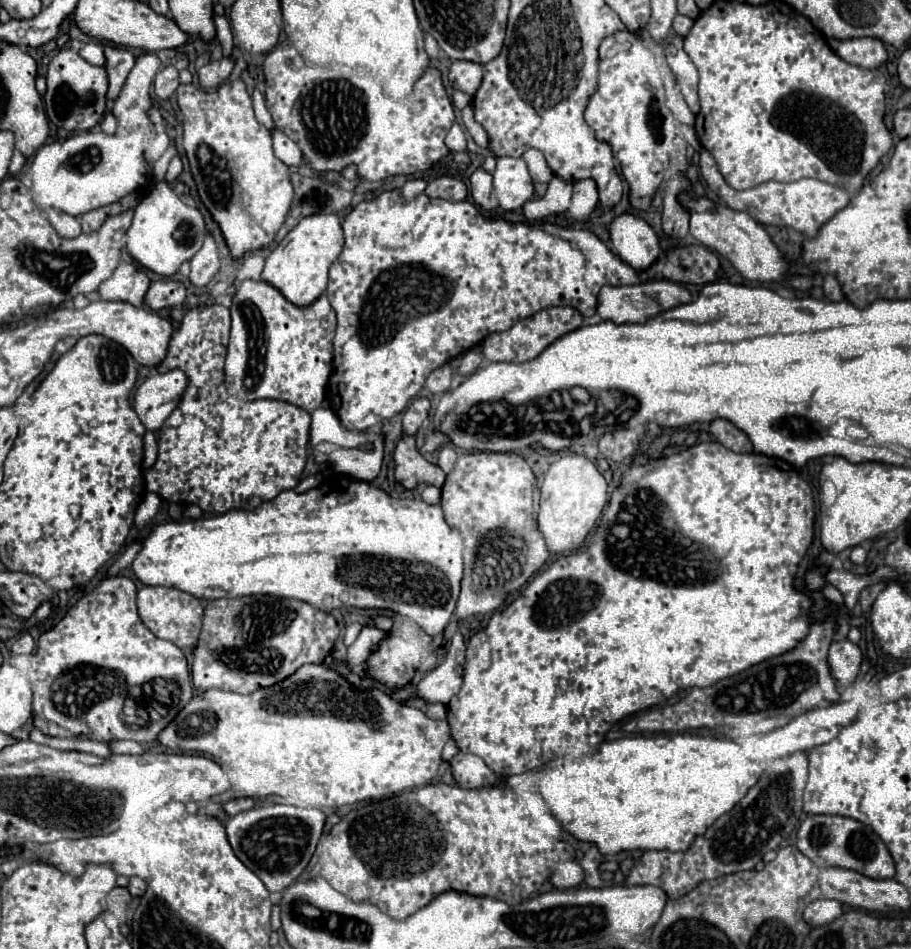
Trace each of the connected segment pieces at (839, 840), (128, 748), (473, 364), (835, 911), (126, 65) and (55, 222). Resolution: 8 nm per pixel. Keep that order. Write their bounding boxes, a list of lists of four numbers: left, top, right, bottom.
[[796,816,894,878],[108,740,144,754],[458,352,482,376],[804,898,842,926],[104,44,134,100],[44,208,82,238]]

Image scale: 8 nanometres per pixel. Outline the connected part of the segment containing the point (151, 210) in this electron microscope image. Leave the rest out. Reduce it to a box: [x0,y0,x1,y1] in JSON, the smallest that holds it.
[126,182,206,276]

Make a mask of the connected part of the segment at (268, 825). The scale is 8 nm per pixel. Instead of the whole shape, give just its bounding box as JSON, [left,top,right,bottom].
[224,804,326,892]

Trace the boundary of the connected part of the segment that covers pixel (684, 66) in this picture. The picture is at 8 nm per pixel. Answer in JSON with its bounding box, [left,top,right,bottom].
[666,36,698,114]

